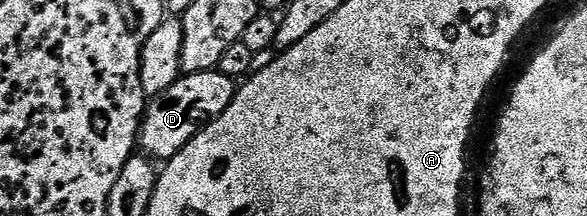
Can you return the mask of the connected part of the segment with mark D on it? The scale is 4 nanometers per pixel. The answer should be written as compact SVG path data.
M219 68L199 70L193 74L181 73L170 88L155 95L145 105L144 117L140 119L139 149L156 160L174 157L196 133L230 108L237 89L237 79L226 76Z

